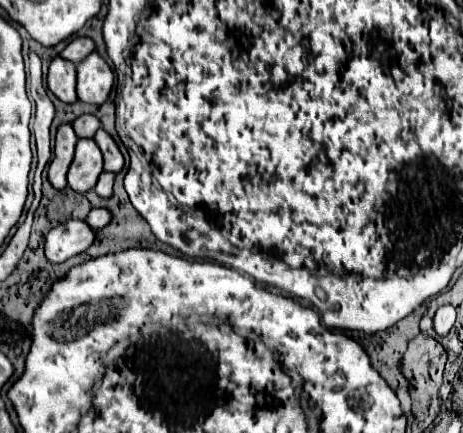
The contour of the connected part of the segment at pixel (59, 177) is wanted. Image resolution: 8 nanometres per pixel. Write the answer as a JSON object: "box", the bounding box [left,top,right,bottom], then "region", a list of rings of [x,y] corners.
{"box":[49,124,77,190],"region":[[[61,124],[57,128],[53,160],[49,164],[49,182],[57,190],[63,190],[67,186],[67,170],[73,162],[75,144],[77,144],[77,136],[75,136],[75,130],[71,128],[71,124]]]}

